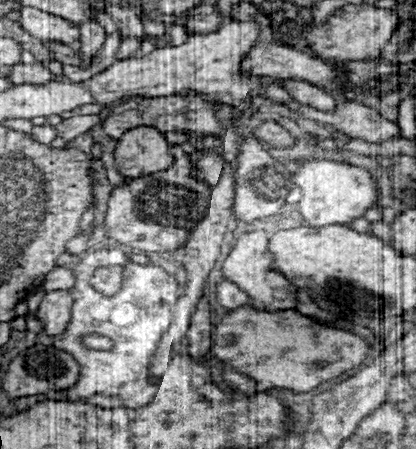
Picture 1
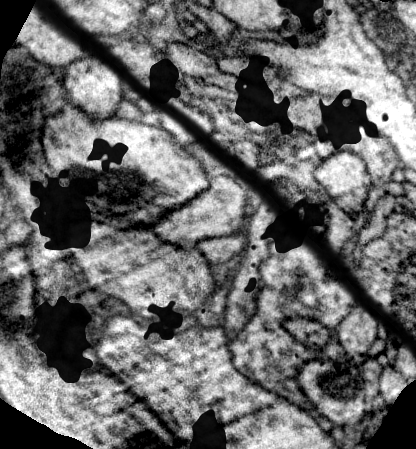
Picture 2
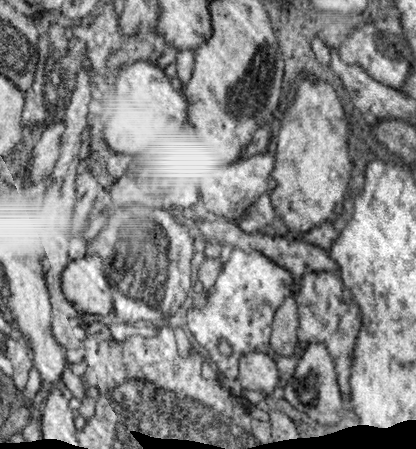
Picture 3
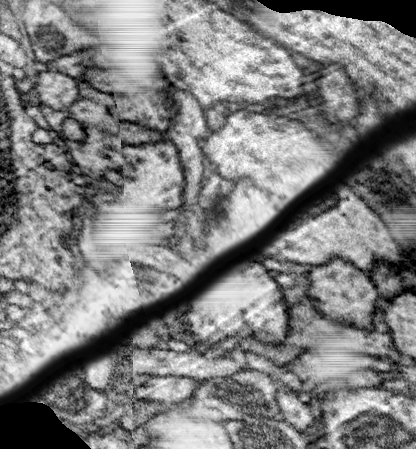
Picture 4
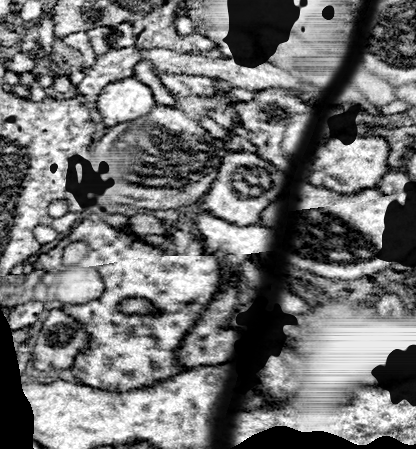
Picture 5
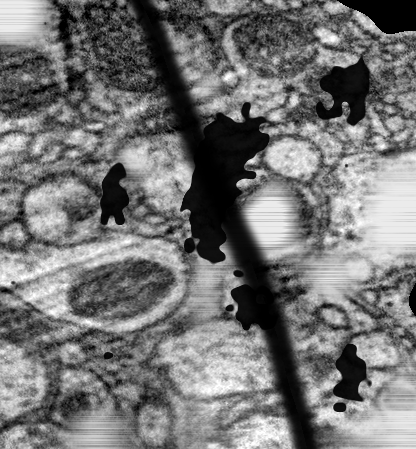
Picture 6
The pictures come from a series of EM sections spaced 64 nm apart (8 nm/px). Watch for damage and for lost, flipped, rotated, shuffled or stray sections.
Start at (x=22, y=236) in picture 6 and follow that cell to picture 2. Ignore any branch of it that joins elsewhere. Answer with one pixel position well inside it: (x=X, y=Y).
(x=53, y=96)

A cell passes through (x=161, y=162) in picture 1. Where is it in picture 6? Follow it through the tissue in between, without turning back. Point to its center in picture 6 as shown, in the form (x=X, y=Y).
(x=294, y=158)

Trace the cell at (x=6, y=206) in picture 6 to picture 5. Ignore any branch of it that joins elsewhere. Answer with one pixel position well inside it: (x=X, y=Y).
(x=400, y=138)

